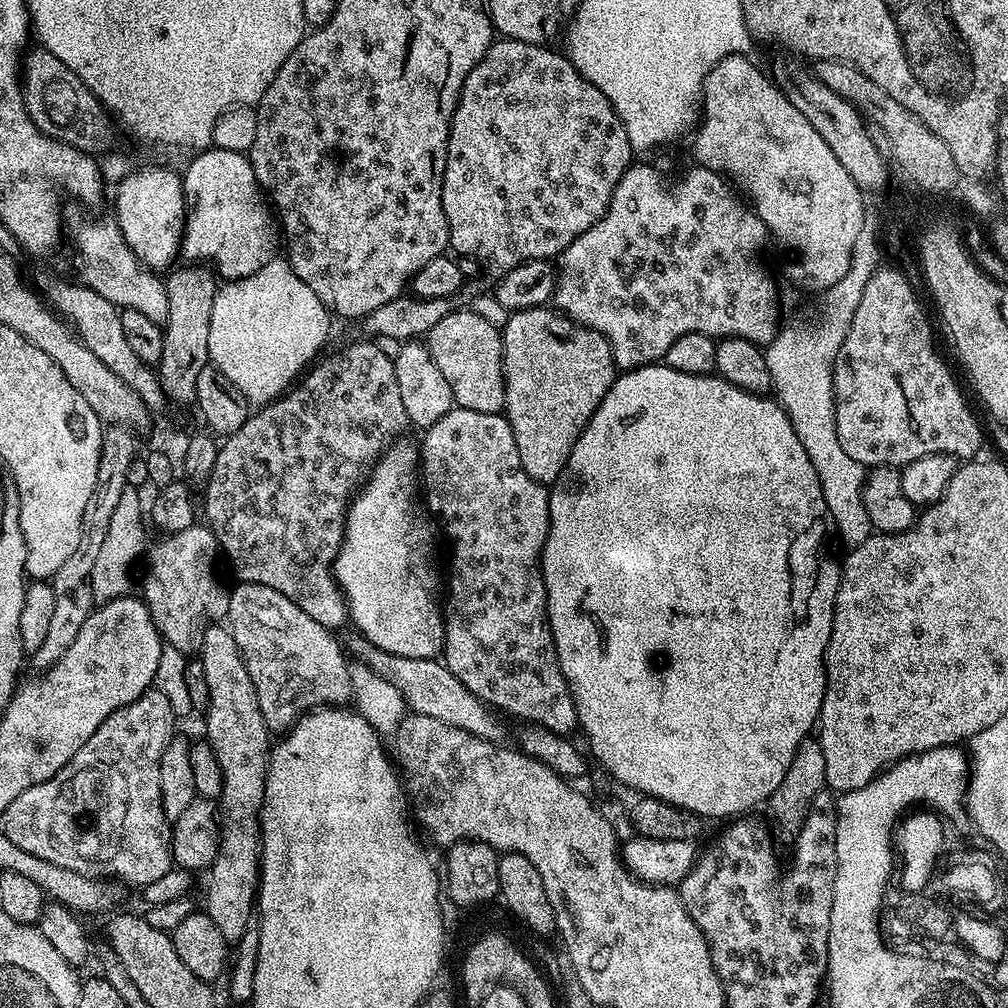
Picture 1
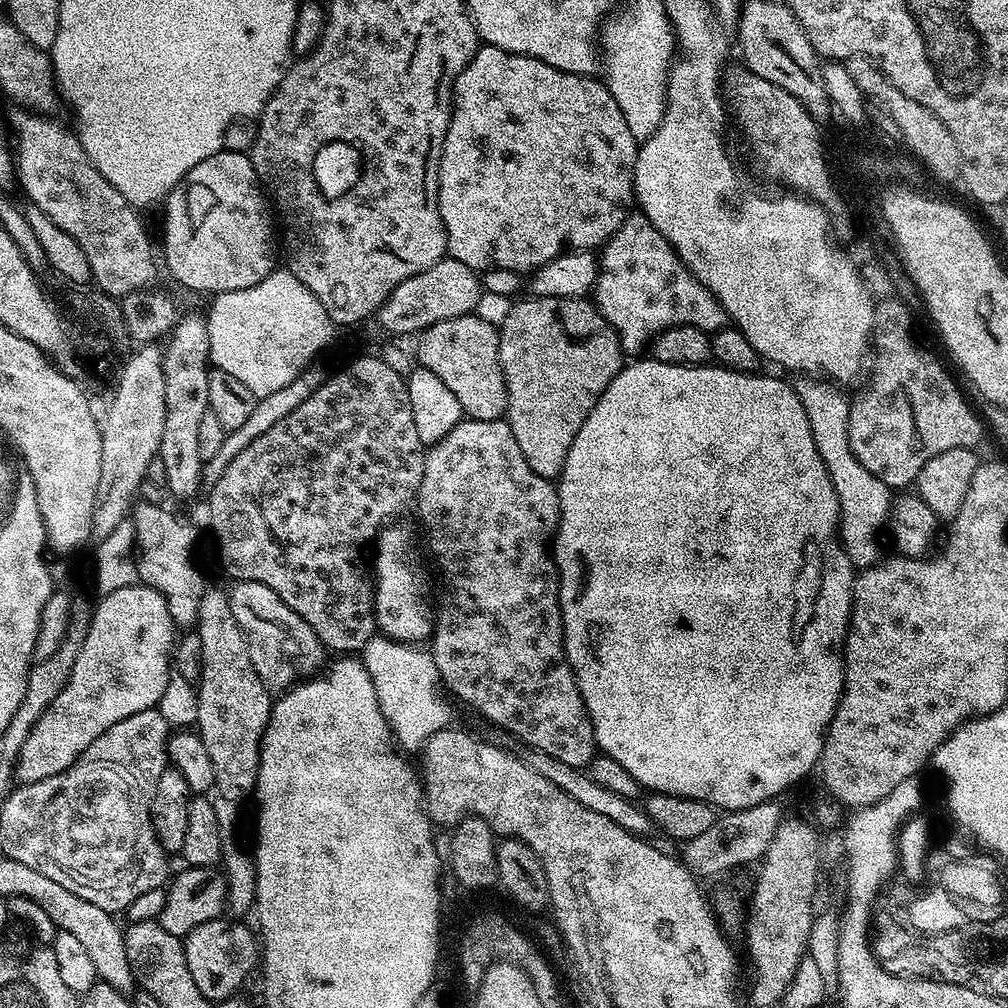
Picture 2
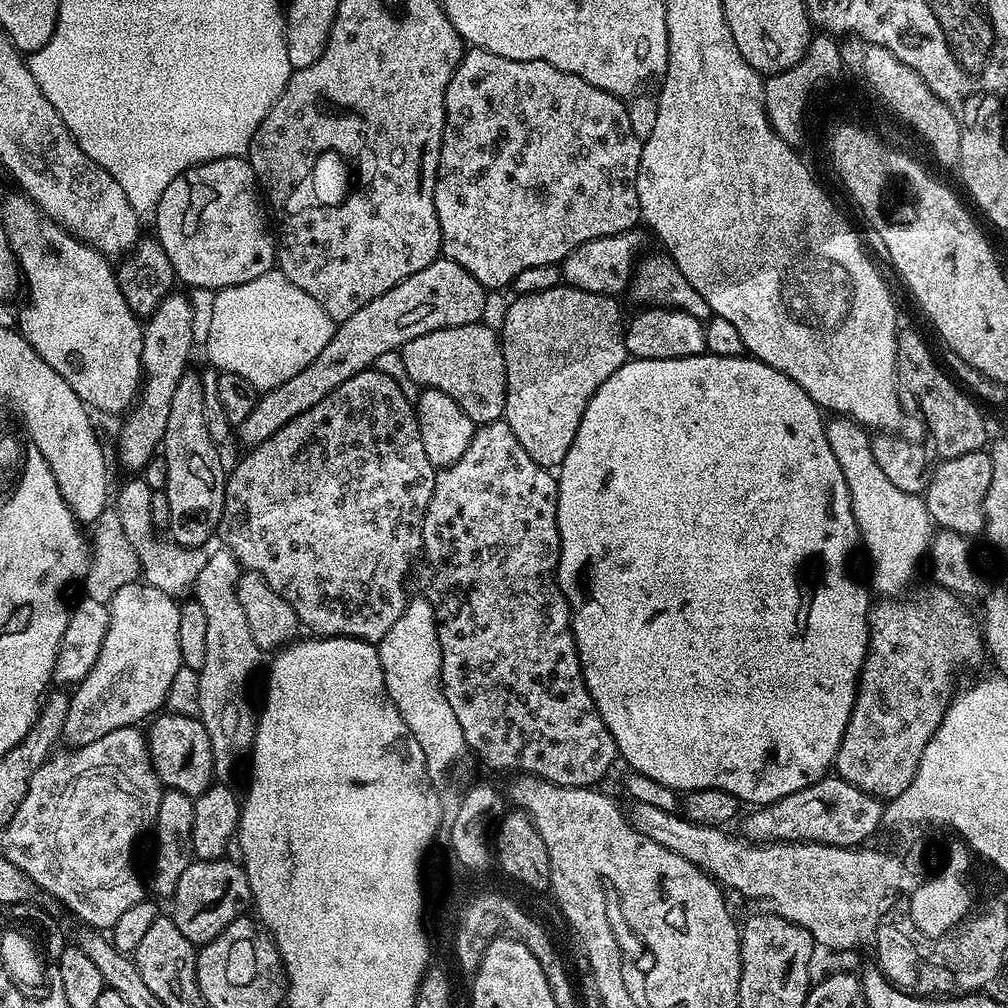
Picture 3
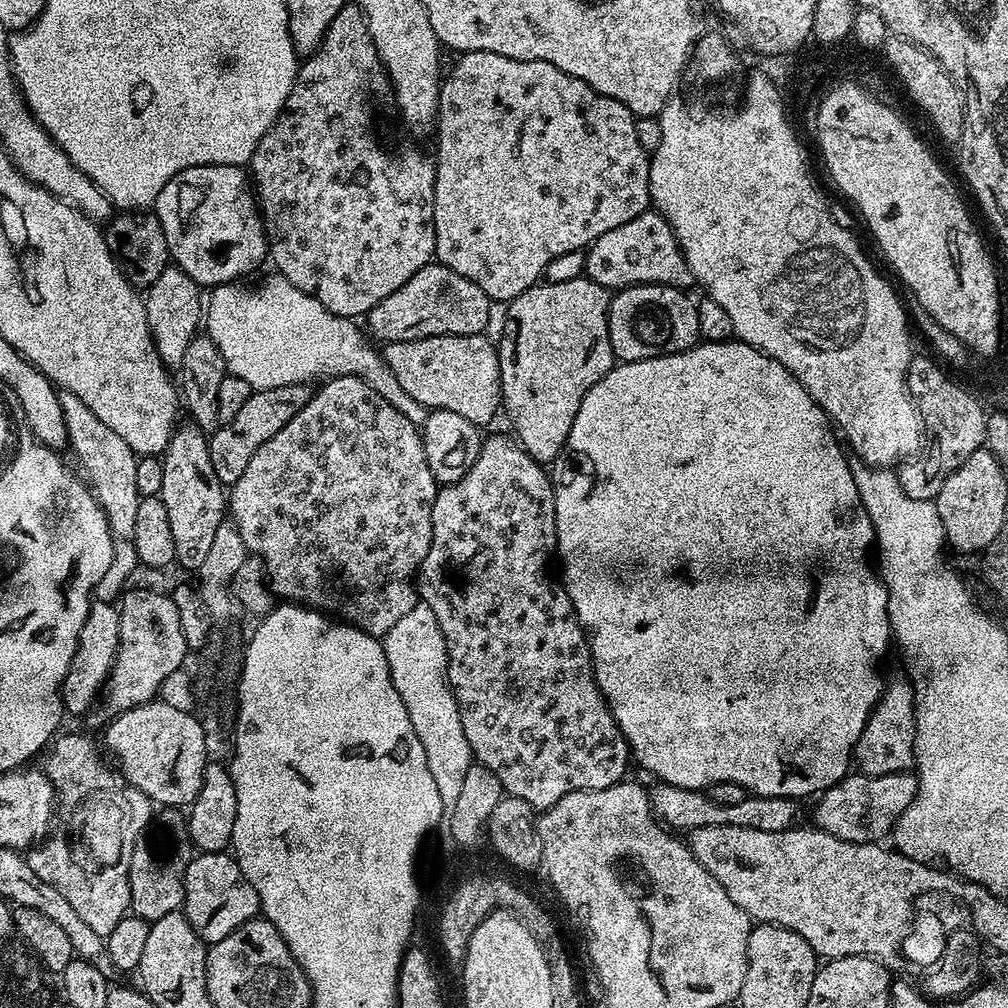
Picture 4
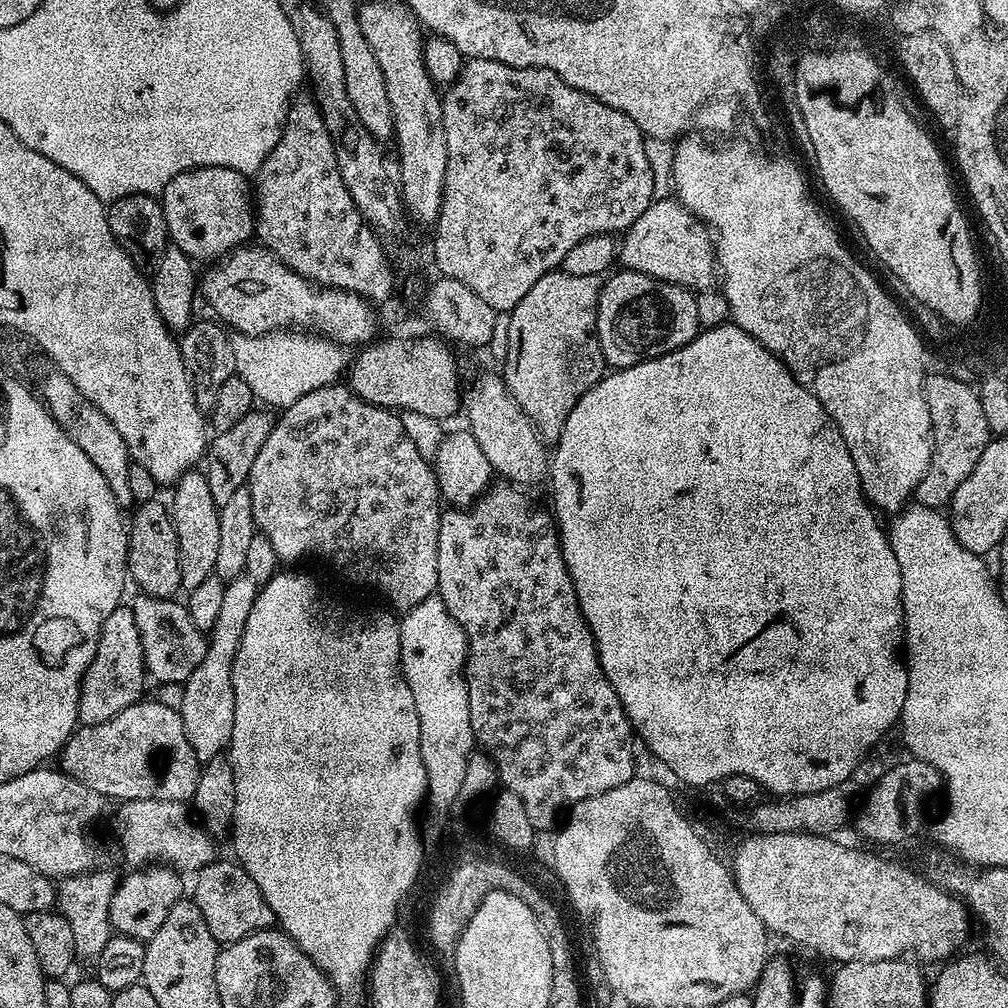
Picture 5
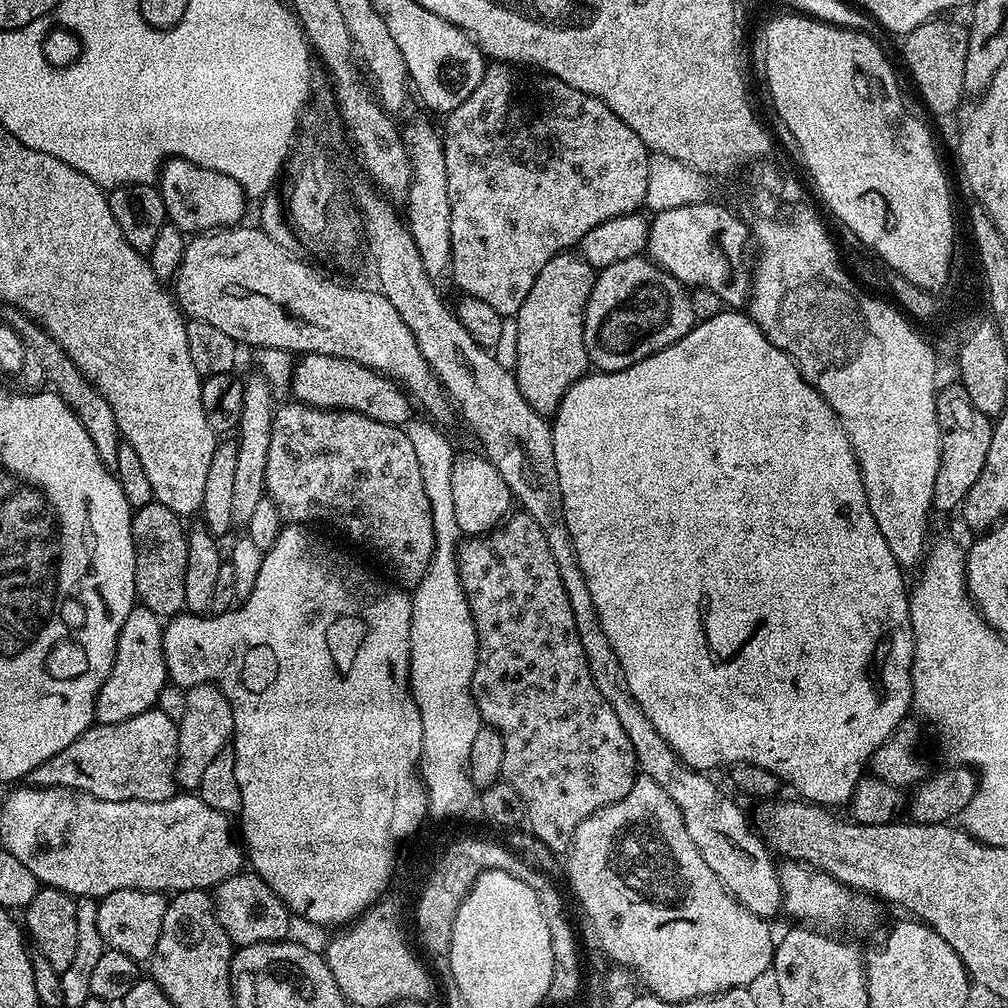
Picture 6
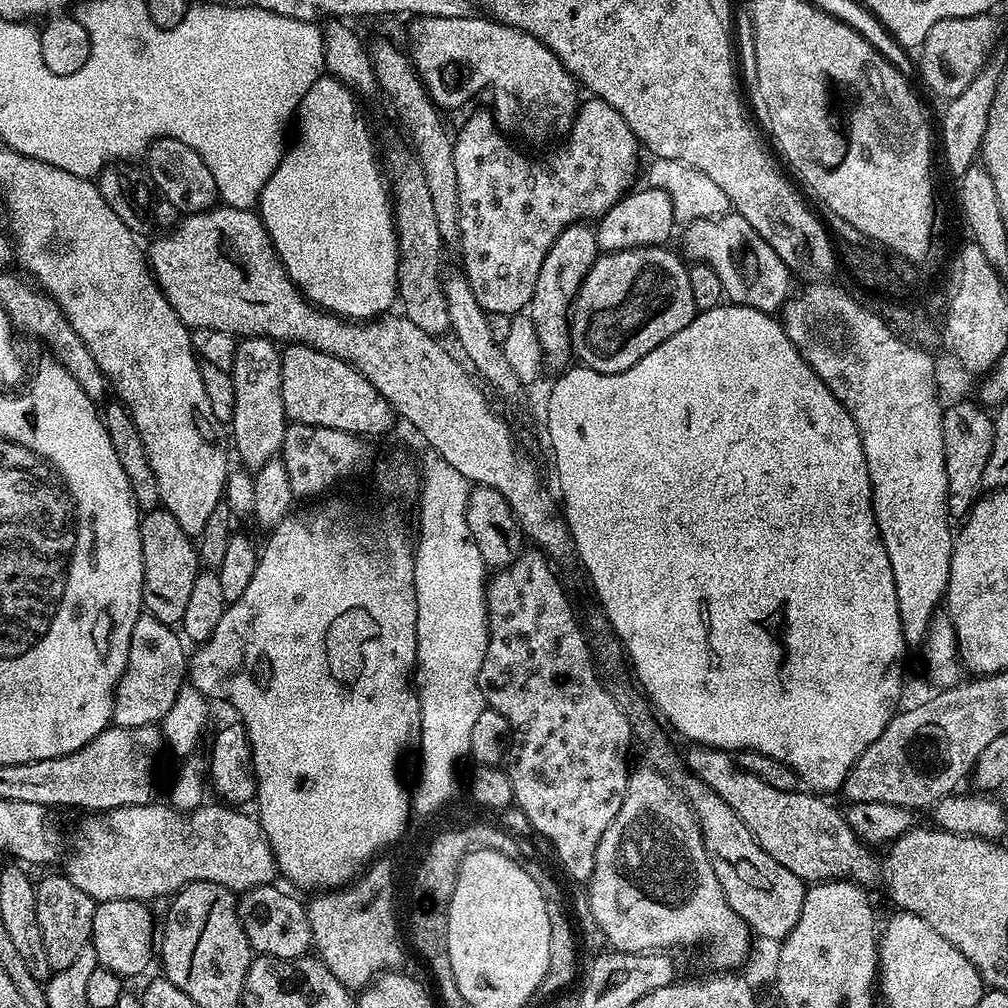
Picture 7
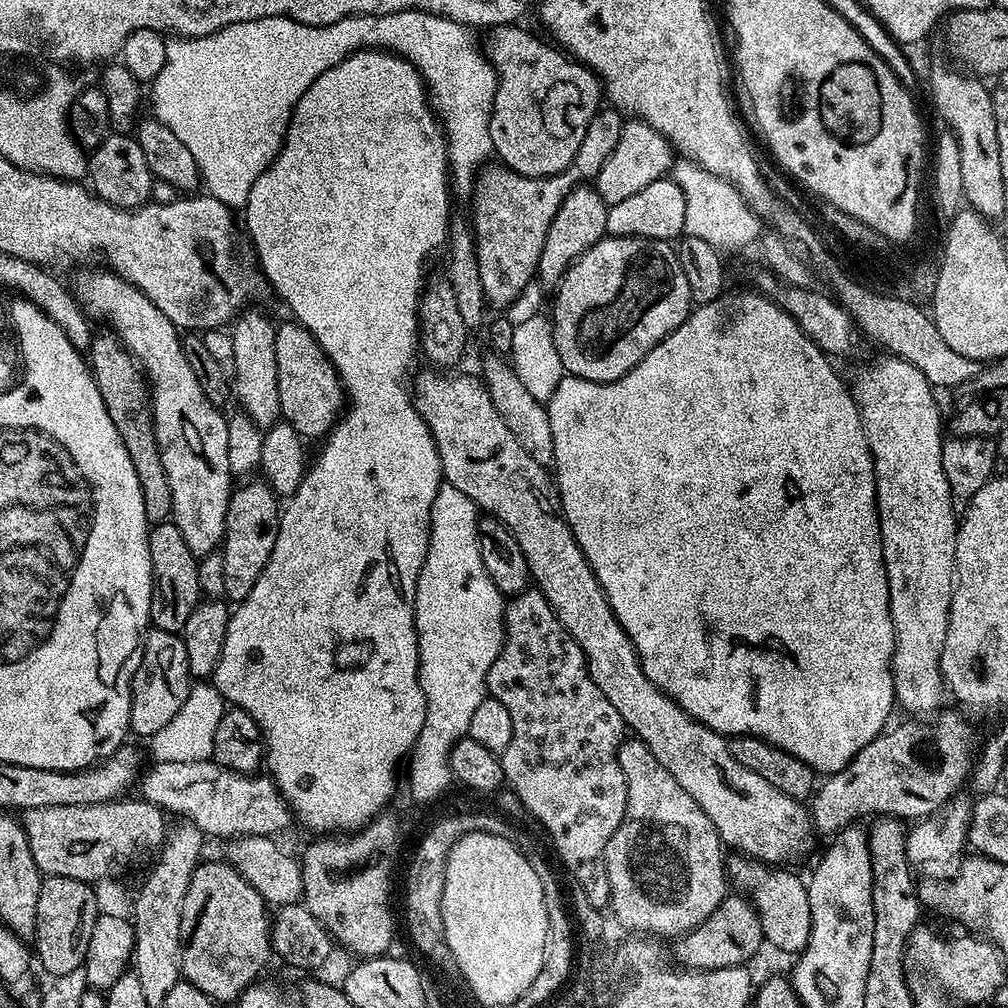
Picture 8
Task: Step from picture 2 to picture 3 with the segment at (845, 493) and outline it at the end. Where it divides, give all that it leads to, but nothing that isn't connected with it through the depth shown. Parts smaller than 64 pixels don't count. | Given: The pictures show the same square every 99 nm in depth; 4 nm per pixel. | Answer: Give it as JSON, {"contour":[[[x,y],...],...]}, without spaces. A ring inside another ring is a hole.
{"contour":[[[832,418],[825,423],[826,442],[838,458],[838,467],[846,478],[850,490],[850,506],[854,510],[854,522],[860,531],[862,552],[868,555],[872,567],[870,584],[884,598],[896,598],[912,584],[920,559],[925,559],[928,544],[932,541],[934,525],[923,495],[916,492],[903,492],[882,474],[878,462],[874,462],[872,443],[867,431],[855,420]]]}

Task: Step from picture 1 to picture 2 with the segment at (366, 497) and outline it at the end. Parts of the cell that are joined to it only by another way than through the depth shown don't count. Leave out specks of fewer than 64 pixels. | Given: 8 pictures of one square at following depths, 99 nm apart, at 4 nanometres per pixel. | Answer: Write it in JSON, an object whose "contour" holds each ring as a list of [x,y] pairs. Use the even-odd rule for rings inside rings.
{"contour":[[[400,522],[393,523],[391,526],[385,526],[380,532],[380,535],[376,537],[374,541],[374,549],[376,548],[376,576],[374,572],[374,591],[376,594],[376,627],[383,635],[387,636],[390,640],[400,640],[403,644],[414,644],[419,645],[421,642],[427,641],[434,632],[434,620],[430,615],[430,608],[428,612],[428,580],[424,577],[422,569],[416,565],[416,560],[411,556],[412,552],[412,536],[407,532],[406,529],[400,525]]]}

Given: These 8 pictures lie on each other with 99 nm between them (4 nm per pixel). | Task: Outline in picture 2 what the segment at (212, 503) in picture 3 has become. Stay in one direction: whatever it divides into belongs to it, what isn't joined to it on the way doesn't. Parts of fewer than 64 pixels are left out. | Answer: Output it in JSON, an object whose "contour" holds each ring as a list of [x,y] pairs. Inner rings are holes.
{"contour":[[[181,315],[163,347],[166,374],[166,430],[162,430],[158,459],[166,466],[167,491],[172,491],[180,500],[194,495],[202,488],[200,472],[204,469],[205,461],[198,450],[198,430],[202,418],[209,411],[210,338],[207,336],[207,324],[208,321],[203,315]]]}

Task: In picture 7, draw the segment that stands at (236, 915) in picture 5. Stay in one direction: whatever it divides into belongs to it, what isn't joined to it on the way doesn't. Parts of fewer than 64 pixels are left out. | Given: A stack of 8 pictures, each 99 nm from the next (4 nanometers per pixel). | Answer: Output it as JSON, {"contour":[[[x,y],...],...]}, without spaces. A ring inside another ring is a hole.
{"contour":[[[275,883],[263,884],[243,893],[238,900],[242,930],[250,942],[253,953],[274,958],[298,958],[313,951],[312,931],[305,901],[276,888]]]}

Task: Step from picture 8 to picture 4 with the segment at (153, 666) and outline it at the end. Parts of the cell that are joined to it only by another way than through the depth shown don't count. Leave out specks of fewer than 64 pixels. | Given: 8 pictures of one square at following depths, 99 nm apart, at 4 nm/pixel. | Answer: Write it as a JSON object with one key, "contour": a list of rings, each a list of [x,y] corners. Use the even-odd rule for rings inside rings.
{"contour":[[[96,600],[90,606],[86,622],[82,624],[82,634],[74,650],[74,658],[68,667],[66,678],[60,687],[60,700],[69,717],[84,716],[92,708],[92,703],[99,701],[101,689],[107,685],[108,676],[116,661],[120,646],[120,610],[115,603]]]}

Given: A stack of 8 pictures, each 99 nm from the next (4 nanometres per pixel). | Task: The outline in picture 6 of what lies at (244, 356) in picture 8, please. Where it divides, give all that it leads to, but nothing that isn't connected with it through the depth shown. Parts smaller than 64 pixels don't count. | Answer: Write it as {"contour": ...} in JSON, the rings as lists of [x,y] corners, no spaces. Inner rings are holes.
{"contour":[[[254,374],[244,380],[244,394],[242,405],[242,416],[238,427],[240,437],[234,440],[236,453],[238,454],[238,463],[236,465],[234,477],[234,495],[232,512],[233,525],[247,526],[250,518],[254,515],[254,506],[258,502],[266,499],[266,462],[270,449],[271,428],[274,413],[274,403],[272,396],[274,389],[268,384],[267,379],[261,374]]]}

